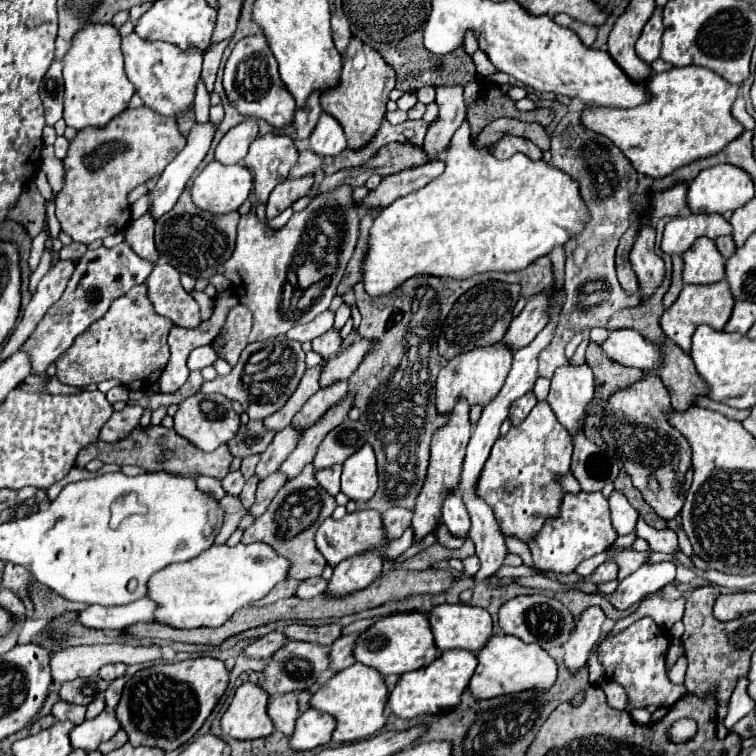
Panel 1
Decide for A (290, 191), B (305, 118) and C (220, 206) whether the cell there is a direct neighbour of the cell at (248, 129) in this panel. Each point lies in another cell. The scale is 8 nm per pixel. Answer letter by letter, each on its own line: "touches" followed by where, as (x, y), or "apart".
A: apart
B: apart
C: touches (224, 163)

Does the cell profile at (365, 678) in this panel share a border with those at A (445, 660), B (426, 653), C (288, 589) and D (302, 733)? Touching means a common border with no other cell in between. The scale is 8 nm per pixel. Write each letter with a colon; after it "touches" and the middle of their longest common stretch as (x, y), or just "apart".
A: touches (386, 703)
B: touches (371, 667)
C: apart
D: touches (329, 715)

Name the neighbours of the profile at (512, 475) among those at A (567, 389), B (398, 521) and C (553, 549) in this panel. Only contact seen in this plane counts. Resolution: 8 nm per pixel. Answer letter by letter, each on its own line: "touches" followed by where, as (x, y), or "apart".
A: touches (558, 419)
B: apart
C: touches (549, 517)

